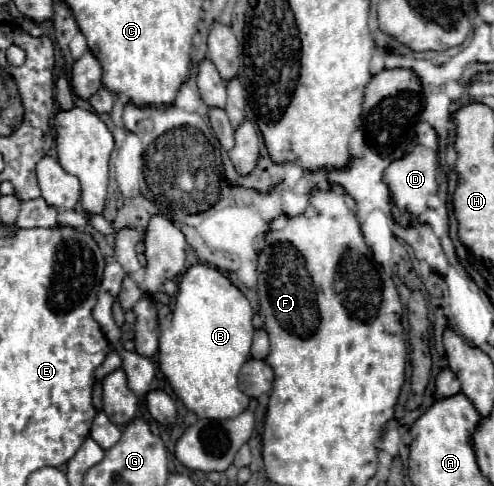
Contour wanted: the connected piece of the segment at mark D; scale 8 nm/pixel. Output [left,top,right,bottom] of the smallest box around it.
[383,144,439,218]

